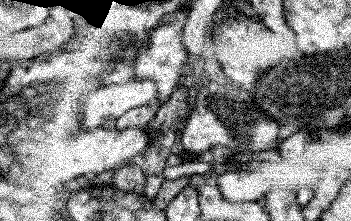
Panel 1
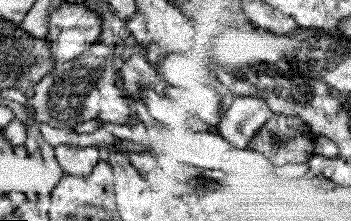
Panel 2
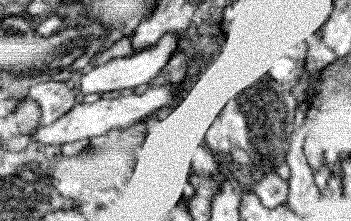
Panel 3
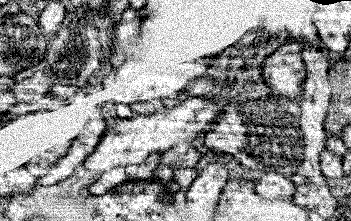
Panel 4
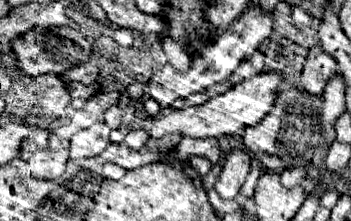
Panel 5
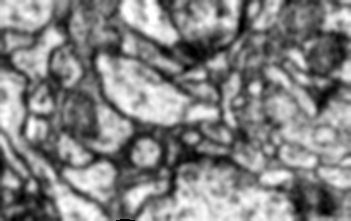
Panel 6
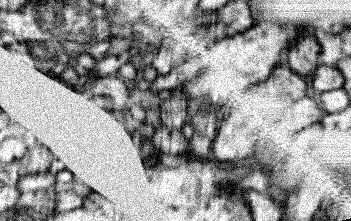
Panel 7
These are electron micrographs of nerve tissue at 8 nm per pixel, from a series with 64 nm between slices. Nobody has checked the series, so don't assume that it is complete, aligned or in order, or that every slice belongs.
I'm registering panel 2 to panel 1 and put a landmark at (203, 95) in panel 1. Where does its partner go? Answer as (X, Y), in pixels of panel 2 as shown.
(114, 67)

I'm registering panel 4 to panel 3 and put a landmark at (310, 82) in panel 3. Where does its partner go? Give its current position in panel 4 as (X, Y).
(313, 91)

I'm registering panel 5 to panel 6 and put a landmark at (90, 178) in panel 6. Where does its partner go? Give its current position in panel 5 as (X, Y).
(284, 196)

